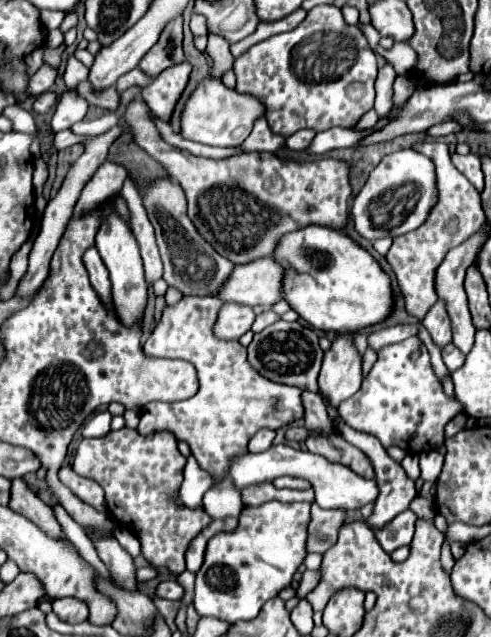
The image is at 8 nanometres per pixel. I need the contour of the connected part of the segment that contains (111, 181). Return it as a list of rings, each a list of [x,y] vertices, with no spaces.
[[[103,162],[101,168],[95,172],[95,176],[83,188],[81,198],[75,204],[71,218],[85,216],[91,208],[97,208],[107,198],[117,196],[127,178],[129,178],[129,170],[125,166],[115,164],[115,162]]]

